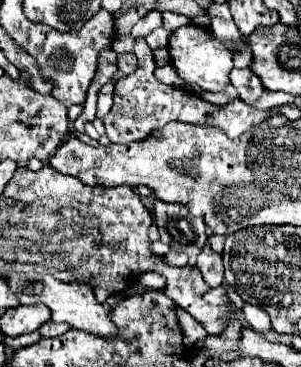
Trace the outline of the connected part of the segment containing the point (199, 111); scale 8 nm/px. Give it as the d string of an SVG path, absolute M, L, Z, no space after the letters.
M137 39L135 55L139 59L137 73L129 75L129 77L121 77L115 83L113 107L103 117L107 137L113 143L133 143L133 141L147 139L147 135L151 135L151 131L155 127L163 127L167 121L189 121L195 125L219 127L221 131L225 131L225 135L229 135L229 139L235 139L235 137L243 135L245 131L249 131L249 127L255 127L257 123L261 123L263 119L269 117L269 111L259 111L259 109L243 103L241 99L235 99L235 101L219 107L209 101L203 101L199 95L193 95L193 93L187 93L177 87L161 83L159 79L153 77L153 71L157 69L157 65L155 65L153 53L151 53L149 45L145 43L145 39Z

